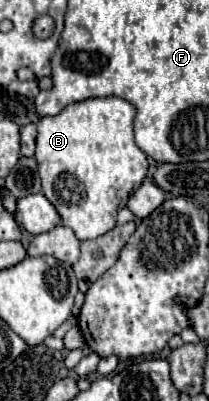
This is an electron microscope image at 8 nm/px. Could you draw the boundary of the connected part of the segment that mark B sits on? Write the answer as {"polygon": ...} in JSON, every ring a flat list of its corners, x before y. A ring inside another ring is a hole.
{"polygon":[[90,98,66,106,58,116,46,116,38,124,36,138,36,160,38,172,42,178,44,196,54,204,56,212,62,218,62,226,70,226,78,240,94,240,116,226,116,214,130,194,144,182,148,172,146,154,136,146,132,120,134,106,122,98]]}

